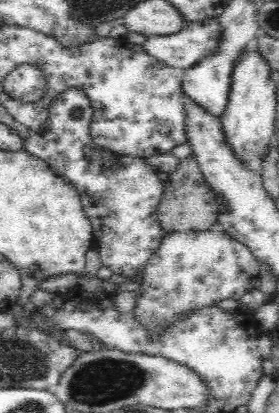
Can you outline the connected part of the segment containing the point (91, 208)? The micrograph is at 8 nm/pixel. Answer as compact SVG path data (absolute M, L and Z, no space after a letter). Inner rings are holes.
M78 87L68 88L61 92L50 105L50 128L44 132L34 134L23 141L24 150L39 159L46 161L54 172L70 184L81 196L81 203L86 216L93 225L93 245L99 252L102 266L108 267L115 274L126 278L133 278L137 271L144 268L152 253L161 245L166 233L162 223L158 220L157 206L163 195L166 182L160 180L146 159L108 153L92 153L94 144L91 144L89 124L93 119L93 108L88 95Z

